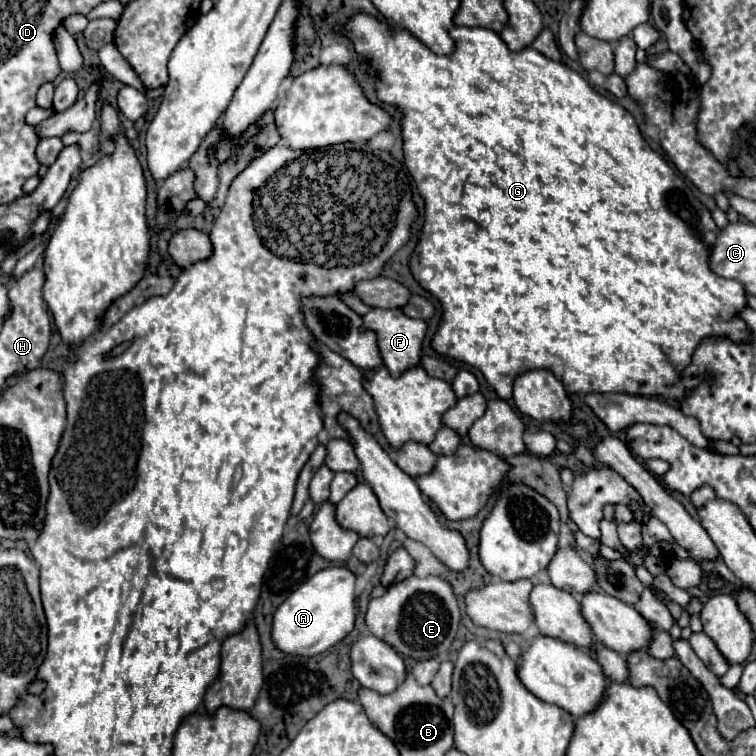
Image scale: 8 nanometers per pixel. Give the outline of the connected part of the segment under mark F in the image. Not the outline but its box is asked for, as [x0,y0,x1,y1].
[361,309,427,377]

